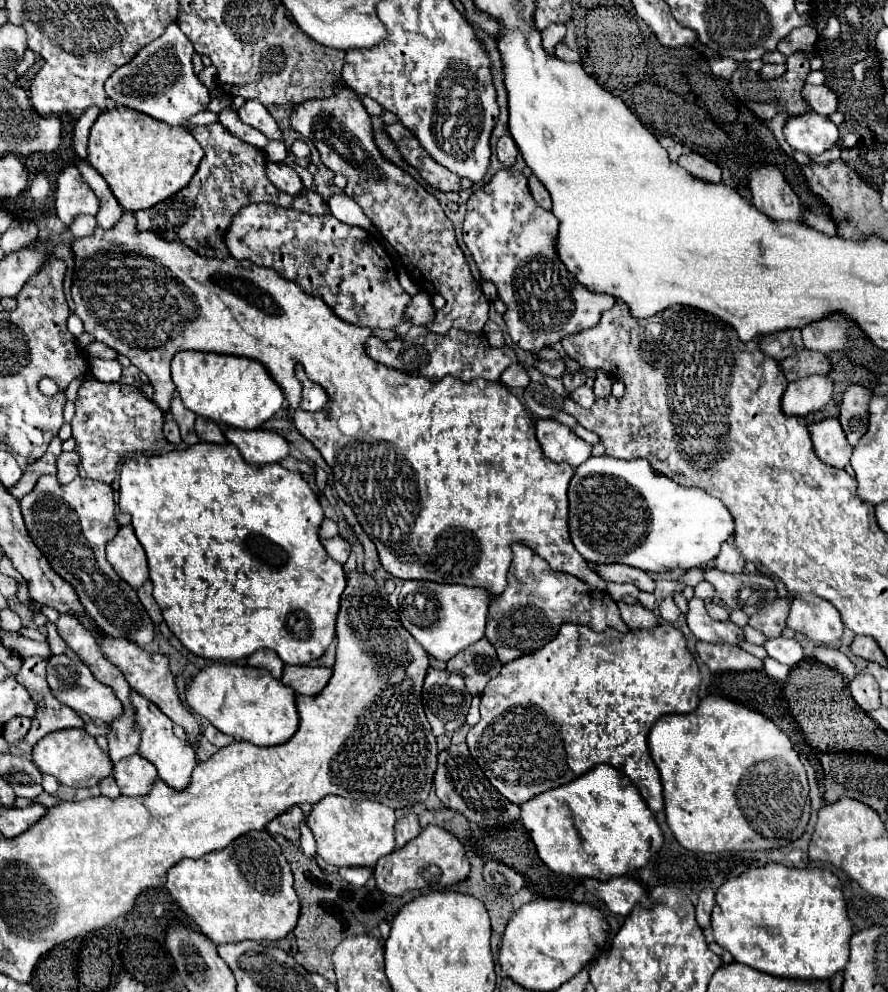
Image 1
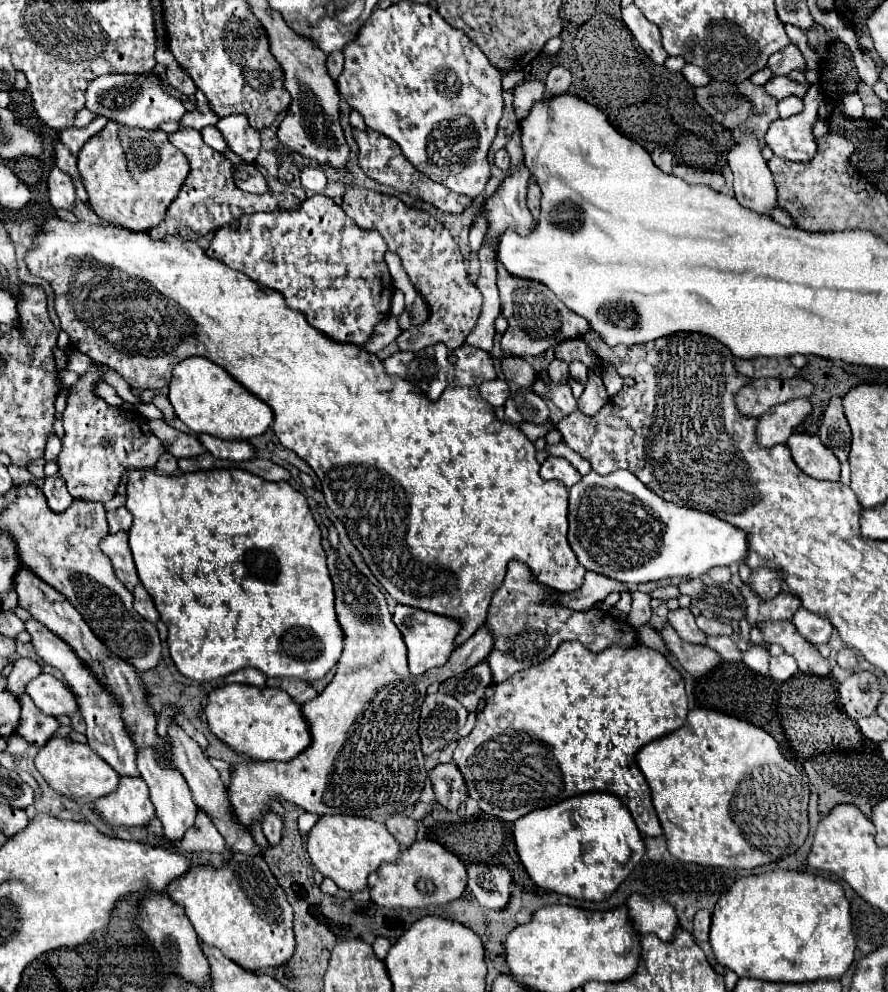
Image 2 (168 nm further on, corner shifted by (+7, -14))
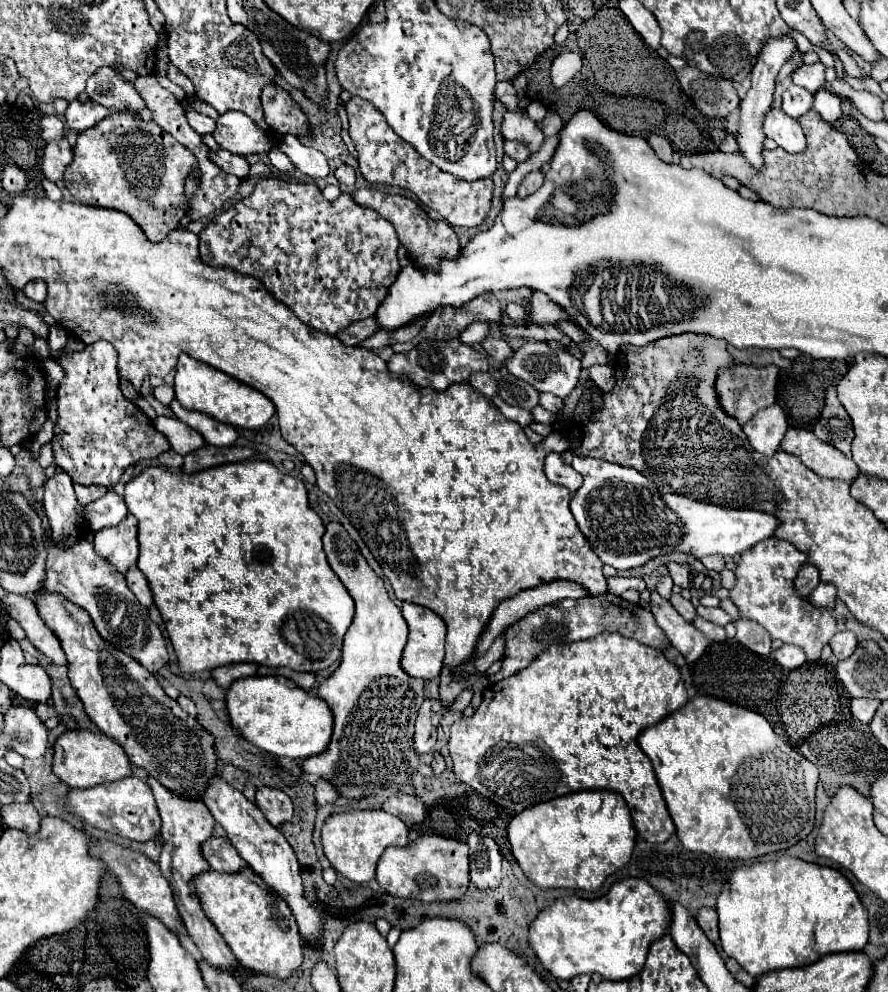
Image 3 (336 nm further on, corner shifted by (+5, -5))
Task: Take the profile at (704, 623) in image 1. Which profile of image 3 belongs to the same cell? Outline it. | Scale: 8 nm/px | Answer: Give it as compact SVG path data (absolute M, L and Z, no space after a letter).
M672 594L672 596L670 596L670 602L672 602L672 606L678 610L678 614L680 614L684 620L692 622L692 618L696 616L696 608L690 604L690 600L682 598L680 594Z

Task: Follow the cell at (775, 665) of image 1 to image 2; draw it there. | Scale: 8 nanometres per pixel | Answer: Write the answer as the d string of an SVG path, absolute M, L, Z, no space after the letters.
M750 645L750 649L744 653L744 663L746 663L754 673L766 675L766 673L768 673L768 651L766 651L766 647Z

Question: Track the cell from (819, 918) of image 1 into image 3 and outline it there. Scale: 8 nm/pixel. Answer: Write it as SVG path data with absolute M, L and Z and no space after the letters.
M792 856L736 868L718 896L716 910L720 916L720 940L724 952L738 960L738 964L752 976L810 964L832 952L862 950L868 942L868 912L848 878L834 868L808 864Z

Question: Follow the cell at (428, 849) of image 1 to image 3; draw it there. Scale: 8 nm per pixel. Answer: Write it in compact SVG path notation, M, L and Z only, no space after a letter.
M422 834L404 848L388 846L378 862L376 880L388 894L398 898L416 898L422 902L458 900L470 884L468 844L436 834Z

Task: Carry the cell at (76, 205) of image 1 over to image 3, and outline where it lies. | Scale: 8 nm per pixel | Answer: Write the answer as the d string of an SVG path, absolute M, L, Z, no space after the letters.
M65 138L47 143L42 157L42 172L48 180L60 182L62 172L73 160L73 150Z

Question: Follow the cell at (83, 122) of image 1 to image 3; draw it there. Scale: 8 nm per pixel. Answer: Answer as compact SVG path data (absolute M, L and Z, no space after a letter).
M74 100L74 102L70 102L64 118L66 118L66 124L72 130L84 132L84 130L92 128L94 124L98 124L100 120L104 120L108 114L110 114L110 110L100 106L100 104L96 104L96 102Z

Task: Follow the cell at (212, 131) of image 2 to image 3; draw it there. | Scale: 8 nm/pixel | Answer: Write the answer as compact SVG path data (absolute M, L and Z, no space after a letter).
M184 98L184 100L180 100L180 102L182 102L182 106L184 106L184 116L188 118L188 124L192 126L192 130L196 130L200 136L202 136L202 134L212 134L216 122L214 122L212 118L208 118L208 116L200 114L200 112L194 112L194 108L190 106L190 100L188 100L188 98Z

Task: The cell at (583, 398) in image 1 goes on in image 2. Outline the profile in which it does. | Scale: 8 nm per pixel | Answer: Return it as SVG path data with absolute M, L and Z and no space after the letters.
M538 379L532 385L532 391L536 391L542 397L548 397L564 415L570 415L578 409L578 401L572 397L572 389L570 389L568 383L564 383L564 385L556 385L556 383L544 385L542 379Z

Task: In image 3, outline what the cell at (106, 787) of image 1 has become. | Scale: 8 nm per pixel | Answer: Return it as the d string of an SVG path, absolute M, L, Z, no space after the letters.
M208 838L202 844L202 854L216 872L238 872L248 866L236 848L224 838Z

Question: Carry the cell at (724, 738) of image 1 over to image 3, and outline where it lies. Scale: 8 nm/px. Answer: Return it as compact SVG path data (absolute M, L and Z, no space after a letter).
M694 696L684 708L640 732L638 744L652 760L678 838L688 850L726 860L752 860L798 844L814 828L816 766L778 738L768 720L754 710L710 696Z

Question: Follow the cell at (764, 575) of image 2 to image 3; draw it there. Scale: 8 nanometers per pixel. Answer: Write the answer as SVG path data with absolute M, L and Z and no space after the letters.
M778 538L758 542L756 546L744 550L740 562L736 564L736 586L730 590L730 600L740 610L742 618L756 620L770 632L772 638L796 644L806 652L808 660L818 660L822 646L826 646L836 632L836 616L834 612L816 610L808 598L800 598L796 594L794 578L806 560L808 558L804 558L804 554L800 554L800 550L796 550L790 542Z

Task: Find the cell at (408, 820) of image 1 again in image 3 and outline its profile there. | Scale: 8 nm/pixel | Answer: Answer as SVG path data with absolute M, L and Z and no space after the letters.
M396 794L390 796L382 808L394 816L398 816L406 826L416 826L426 816L426 804L414 794Z

